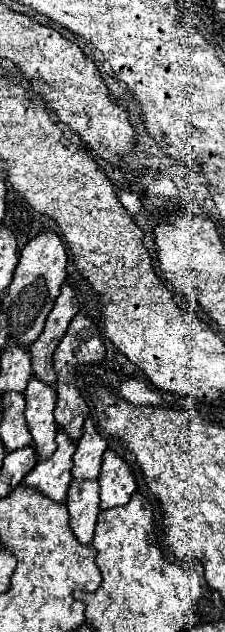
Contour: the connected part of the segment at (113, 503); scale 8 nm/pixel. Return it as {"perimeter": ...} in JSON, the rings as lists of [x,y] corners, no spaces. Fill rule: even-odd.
{"perimeter":[[[110,449],[104,453],[98,483],[100,483],[100,509],[126,505],[136,491],[136,481],[130,473],[128,463],[122,461]]]}

